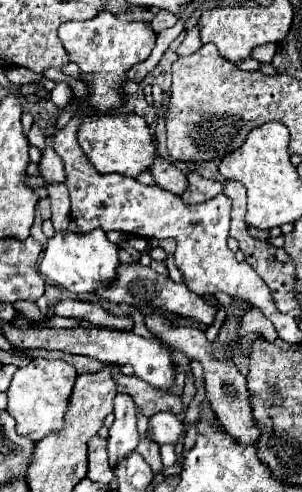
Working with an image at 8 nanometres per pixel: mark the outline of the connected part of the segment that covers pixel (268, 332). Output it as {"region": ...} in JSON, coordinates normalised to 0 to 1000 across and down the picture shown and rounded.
{"region":[[[828,626],[808,638],[808,646],[795,654],[795,667],[788,667],[788,679],[795,683],[828,683],[828,679],[874,683],[887,695],[907,695],[921,687],[914,667],[901,663],[901,654],[854,626]]]}

